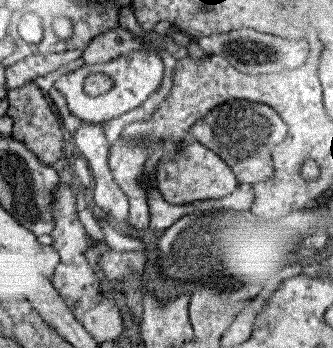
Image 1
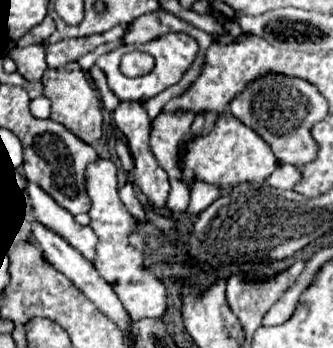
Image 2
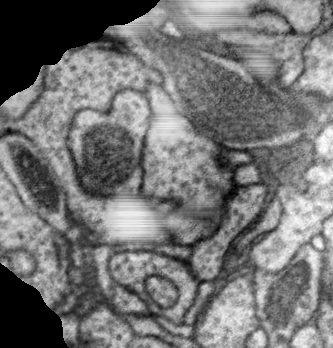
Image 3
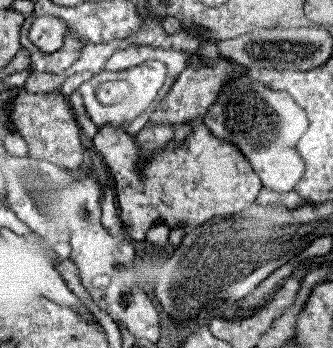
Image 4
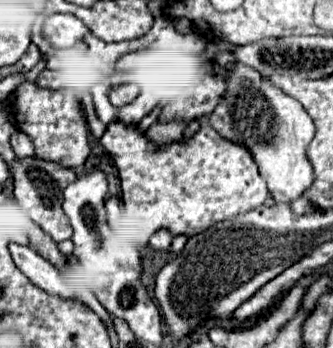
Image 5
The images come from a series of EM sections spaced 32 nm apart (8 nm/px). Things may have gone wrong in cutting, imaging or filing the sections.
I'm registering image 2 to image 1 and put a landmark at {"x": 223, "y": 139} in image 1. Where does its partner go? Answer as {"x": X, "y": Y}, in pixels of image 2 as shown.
{"x": 261, "y": 118}

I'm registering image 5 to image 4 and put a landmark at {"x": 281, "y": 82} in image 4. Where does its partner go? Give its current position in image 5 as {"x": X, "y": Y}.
{"x": 289, "y": 89}

